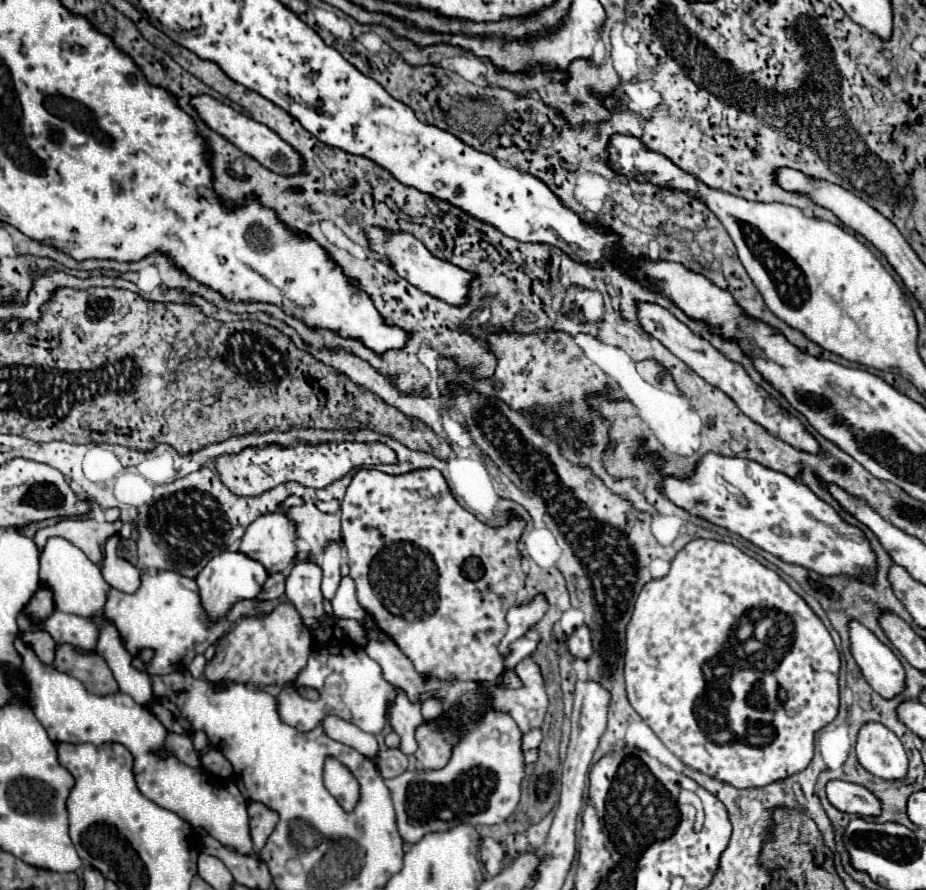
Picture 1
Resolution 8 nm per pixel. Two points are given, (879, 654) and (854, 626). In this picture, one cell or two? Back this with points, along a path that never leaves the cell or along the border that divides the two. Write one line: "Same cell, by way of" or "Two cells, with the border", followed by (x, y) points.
Same cell, by way of (865, 640)

